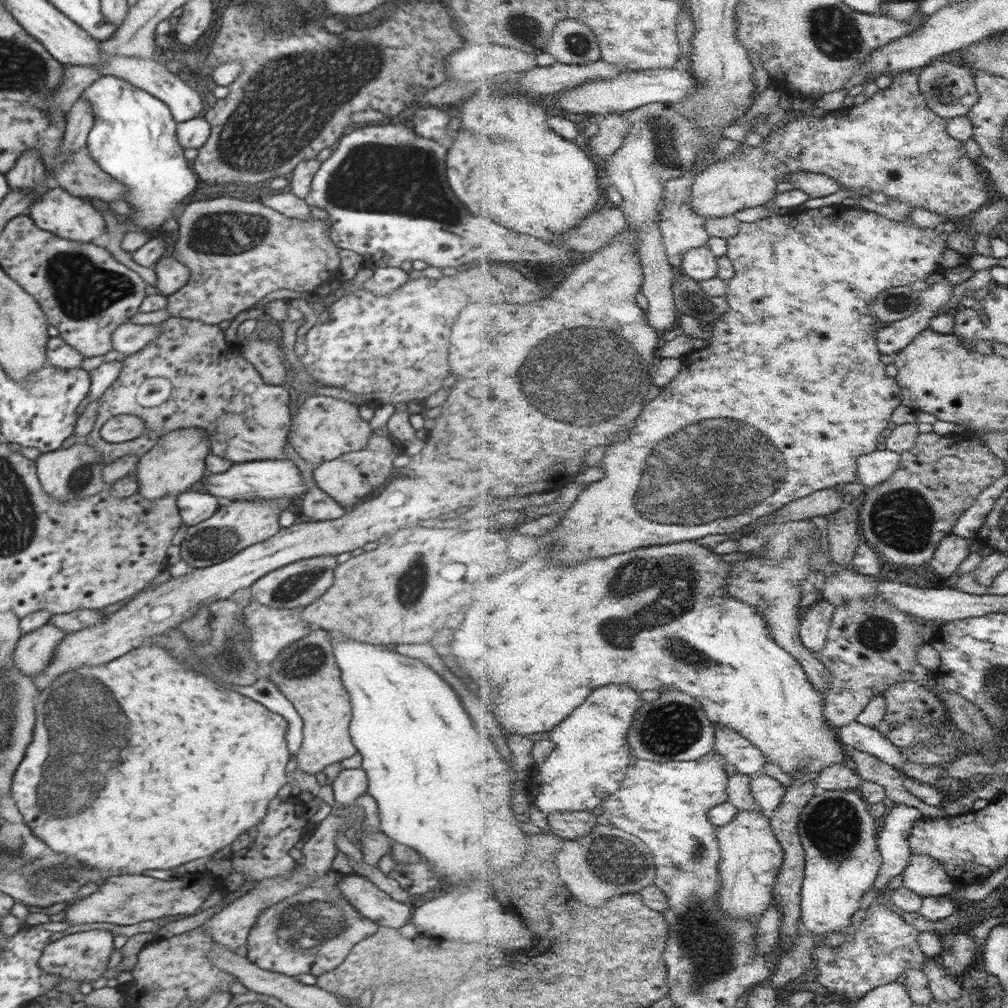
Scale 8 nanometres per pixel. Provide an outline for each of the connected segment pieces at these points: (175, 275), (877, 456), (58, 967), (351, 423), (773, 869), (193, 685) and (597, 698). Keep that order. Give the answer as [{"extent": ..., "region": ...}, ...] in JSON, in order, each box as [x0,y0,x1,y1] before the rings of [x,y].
[{"extent":[154,256,191,298],"region":[[[173,256],[162,257],[154,264],[154,270],[157,276],[155,286],[166,298],[178,292],[188,282],[191,273],[190,268]]]},{"extent":[859,449,903,488],"region":[[[886,449],[862,455],[859,459],[859,478],[866,488],[877,487],[890,480],[903,464],[903,453]]]},{"extent":[39,929,114,987],"region":[[[96,929],[94,931],[74,932],[72,935],[65,935],[64,937],[48,943],[39,958],[39,964],[44,972],[64,976],[66,979],[75,979],[79,981],[79,987],[82,981],[88,980],[96,981],[102,974],[107,971],[107,962],[110,960],[111,953],[114,948],[114,936],[109,930]]]},{"extent":[289,396,374,465],"region":[[[332,396],[307,397],[292,417],[290,430],[289,442],[294,452],[307,462],[318,465],[365,449],[374,438],[370,423],[360,417],[358,404]]]},{"extent":[718,810,786,921],"region":[[[741,810],[730,824],[719,827],[718,834],[723,850],[721,875],[725,882],[721,903],[737,919],[758,921],[775,901],[778,877],[786,860],[784,845],[774,830],[771,816],[764,811]]]},{"extent":[10,640,292,876],"region":[[[152,640],[145,641],[140,647],[106,665],[80,667],[77,671],[66,672],[66,675],[55,679],[48,690],[41,691],[34,704],[36,724],[33,737],[14,772],[10,796],[32,834],[49,846],[49,850],[79,860],[105,876],[140,875],[142,868],[171,870],[226,848],[266,816],[270,801],[276,798],[280,788],[288,784],[286,764],[290,762],[292,753],[288,751],[286,743],[286,719],[238,692],[224,690],[220,684],[212,682],[206,676],[186,670],[170,656],[170,651],[162,649],[162,646],[152,645]]]},{"extent":[533,684,644,816],"region":[[[612,684],[595,690],[578,711],[550,732],[551,739],[557,742],[557,749],[539,768],[540,776],[534,782],[534,788],[539,794],[533,798],[533,803],[552,816],[554,812],[594,810],[621,791],[632,764],[633,748],[629,739],[631,728],[636,723],[636,716],[644,707],[644,702],[640,691],[630,686]]]}]

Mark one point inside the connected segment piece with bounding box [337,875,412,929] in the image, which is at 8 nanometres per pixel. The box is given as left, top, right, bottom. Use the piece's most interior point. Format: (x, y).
(375, 905)

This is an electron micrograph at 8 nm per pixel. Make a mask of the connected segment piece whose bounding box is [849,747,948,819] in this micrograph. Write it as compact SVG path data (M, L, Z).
M855 748L849 756L858 766L858 774L864 780L872 780L882 784L886 788L887 795L897 804L906 804L922 809L924 817L932 817L933 819L946 818L948 815L944 813L942 806L934 806L926 804L922 798L914 796L908 790L906 784L906 776L898 767L882 760L879 756L871 752L864 752L859 748Z

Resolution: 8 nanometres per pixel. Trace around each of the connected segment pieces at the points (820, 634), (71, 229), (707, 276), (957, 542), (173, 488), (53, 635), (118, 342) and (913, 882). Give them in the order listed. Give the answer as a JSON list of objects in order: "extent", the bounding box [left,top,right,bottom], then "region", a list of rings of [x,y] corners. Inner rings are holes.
[{"extent":[801,599,837,654],"region":[[[822,599],[805,610],[801,626],[802,642],[814,654],[826,648],[837,609],[833,602]]]},{"extent":[27,185,108,243],"region":[[[55,185],[48,194],[44,194],[40,202],[29,207],[27,214],[36,227],[72,241],[91,243],[95,238],[108,232],[104,218],[97,212],[91,200],[72,196]]]},{"extent":[683,244,719,281],"region":[[[710,244],[690,249],[683,264],[683,274],[689,275],[698,281],[712,280],[719,276],[719,257],[714,254]]]},{"extent":[929,534,968,578],"region":[[[957,534],[945,536],[937,547],[936,554],[929,560],[930,571],[948,578],[960,570],[960,566],[968,558],[968,542]]]},{"extent":[137,427,212,500],"region":[[[199,427],[174,429],[163,433],[156,445],[144,453],[137,462],[137,492],[148,500],[159,500],[168,495],[186,492],[207,473],[205,458],[212,452],[212,445],[207,439],[207,431]]]},{"extent":[14,623,68,677],"region":[[[46,623],[38,630],[22,635],[14,648],[14,667],[22,674],[37,677],[44,668],[50,666],[58,644],[68,633]]]},{"extent":[112,322,161,357],"region":[[[126,322],[114,329],[112,339],[113,350],[121,353],[121,357],[138,352],[151,340],[161,335],[159,324],[135,324]]]},{"extent":[904,852,956,898],"region":[[[915,852],[911,865],[904,874],[904,884],[914,889],[922,898],[950,894],[956,888],[953,877],[946,874],[938,860]]]}]

